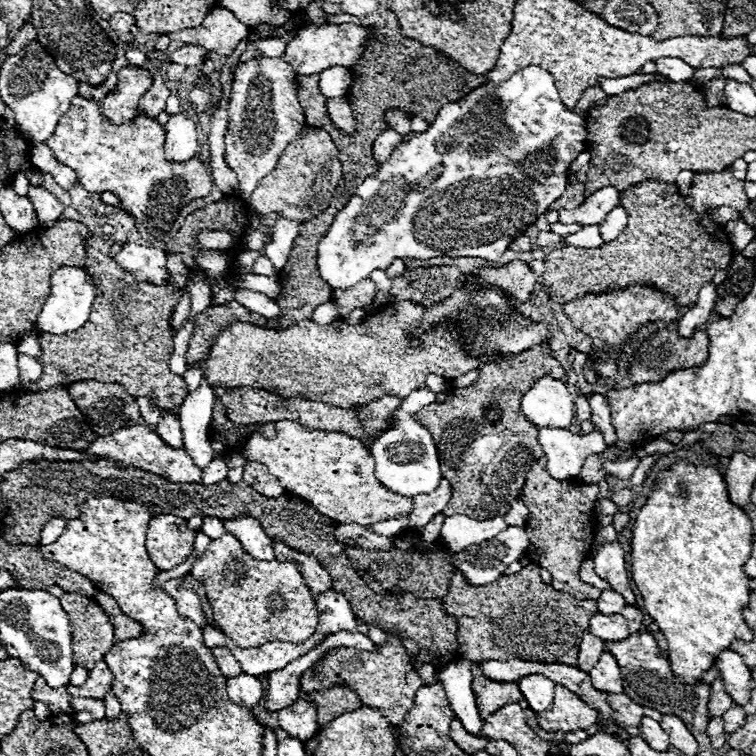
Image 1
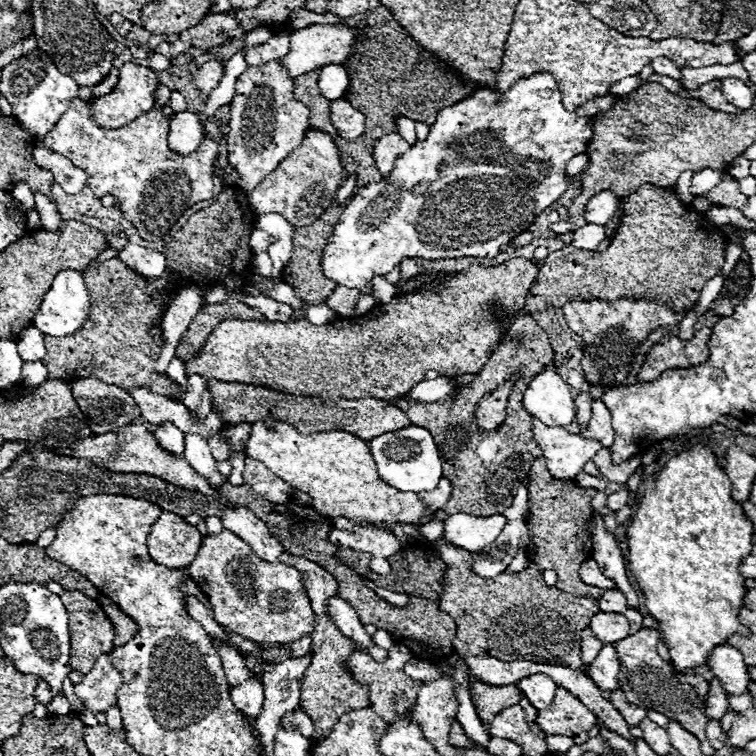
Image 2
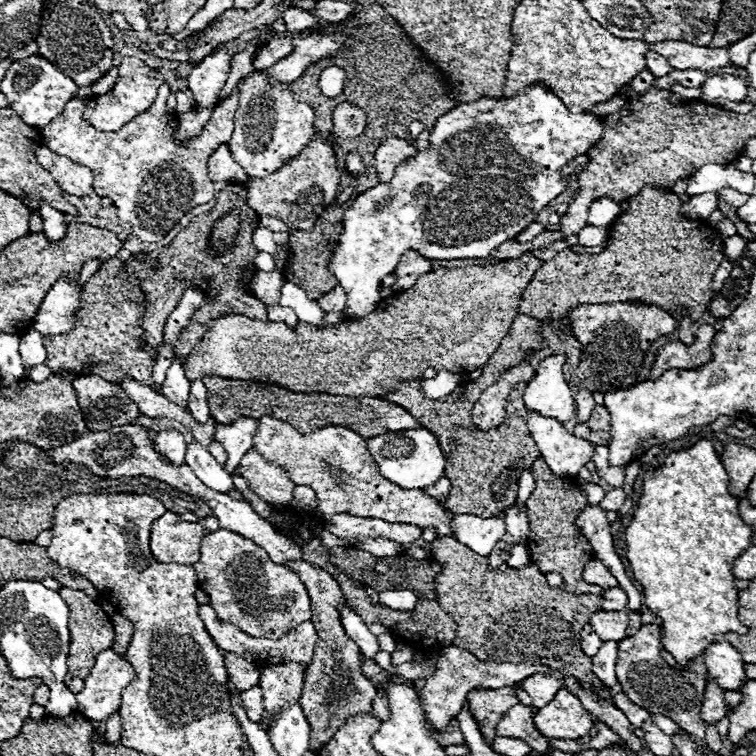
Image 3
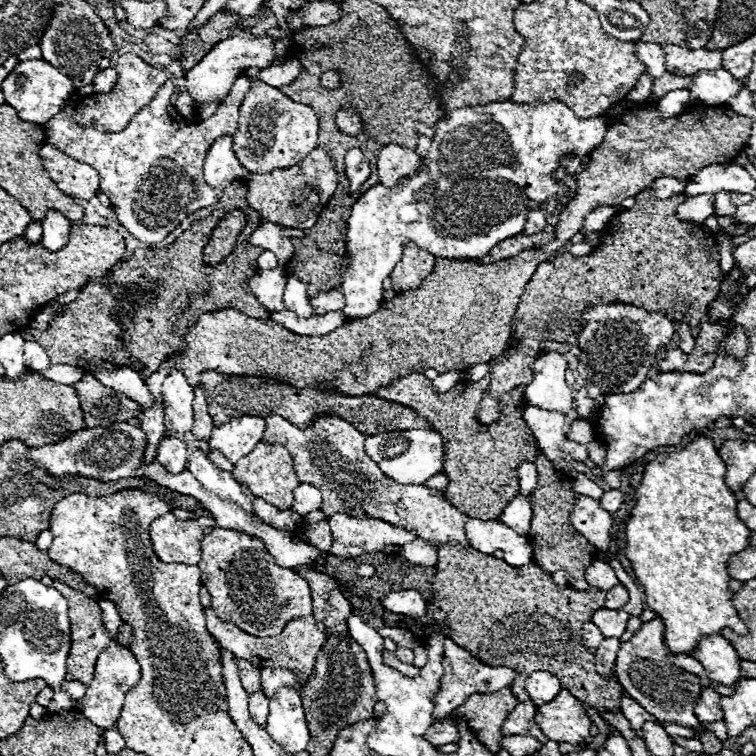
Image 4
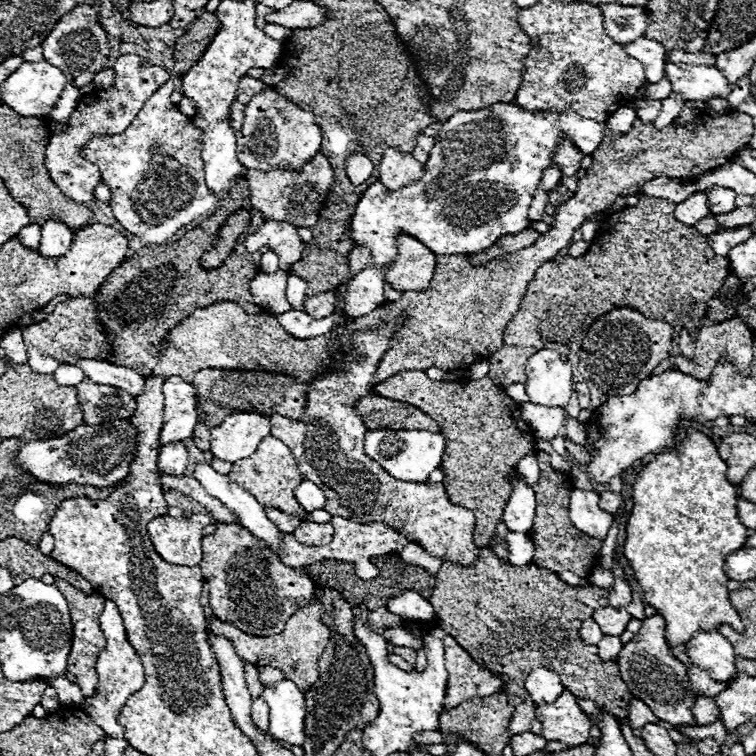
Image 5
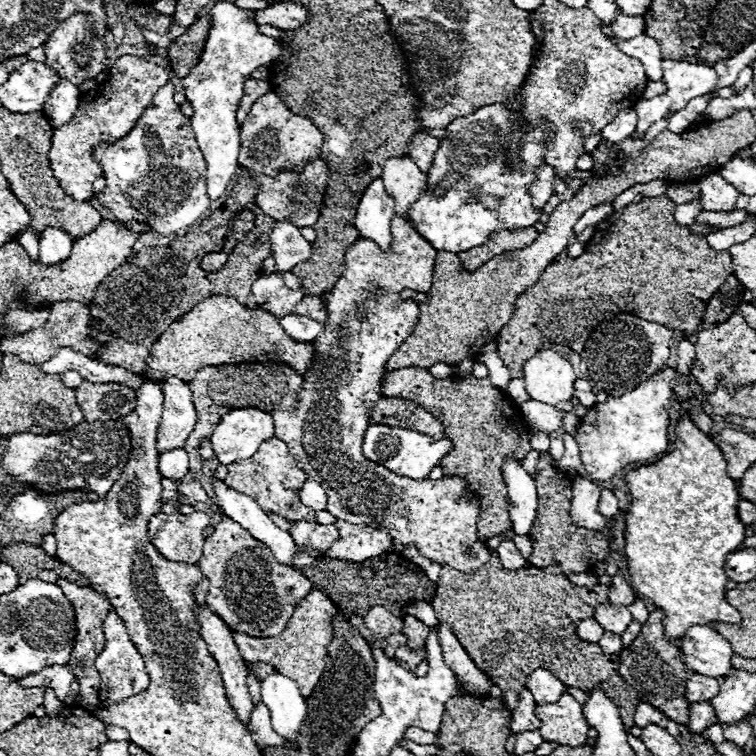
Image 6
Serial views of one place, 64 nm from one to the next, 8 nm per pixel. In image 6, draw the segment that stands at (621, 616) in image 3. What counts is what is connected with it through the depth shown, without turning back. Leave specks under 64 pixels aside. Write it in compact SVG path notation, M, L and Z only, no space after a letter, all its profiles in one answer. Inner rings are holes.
M600 604L600 606L596 606L594 620L602 626L604 632L612 632L612 634L620 636L628 628L628 624L632 622L632 614L628 612L626 606Z

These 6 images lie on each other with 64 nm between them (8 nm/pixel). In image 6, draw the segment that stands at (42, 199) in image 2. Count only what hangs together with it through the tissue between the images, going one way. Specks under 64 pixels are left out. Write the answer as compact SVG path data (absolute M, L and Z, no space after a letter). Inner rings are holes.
M46 228L44 234L40 236L40 260L44 264L60 264L66 260L72 252L72 242L70 236L60 230L60 228Z

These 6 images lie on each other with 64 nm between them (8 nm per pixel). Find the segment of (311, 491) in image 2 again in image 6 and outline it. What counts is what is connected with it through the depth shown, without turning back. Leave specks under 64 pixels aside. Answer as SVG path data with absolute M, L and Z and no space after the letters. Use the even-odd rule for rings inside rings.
M392 156L382 164L380 178L386 192L396 198L392 252L380 252L380 248L366 238L360 238L348 248L344 274L324 296L328 306L326 328L314 340L316 356L298 392L298 410L276 410L272 414L274 434L286 442L298 468L326 490L326 510L334 518L342 518L358 526L382 526L390 532L398 550L416 546L420 554L432 562L452 566L460 572L472 572L488 562L490 552L476 534L480 514L478 502L462 500L466 482L452 476L416 482L396 476L362 454L364 432L370 424L368 408L384 398L384 364L406 340L418 318L418 306L412 300L396 298L396 294L404 288L428 292L432 288L436 258L436 250L402 218L402 212L408 210L408 206L418 198L418 192L426 186L426 174L408 156ZM370 282L380 286L378 300L368 300Z

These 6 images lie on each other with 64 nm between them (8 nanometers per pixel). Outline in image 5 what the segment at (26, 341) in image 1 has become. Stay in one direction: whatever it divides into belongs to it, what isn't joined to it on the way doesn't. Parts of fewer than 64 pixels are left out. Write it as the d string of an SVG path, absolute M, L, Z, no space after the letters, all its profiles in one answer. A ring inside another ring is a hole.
M30 348L27 351L28 364L36 370L36 372L42 372L42 374L52 374L62 362L58 360L52 360L52 357L45 356L40 351L35 350L35 348Z

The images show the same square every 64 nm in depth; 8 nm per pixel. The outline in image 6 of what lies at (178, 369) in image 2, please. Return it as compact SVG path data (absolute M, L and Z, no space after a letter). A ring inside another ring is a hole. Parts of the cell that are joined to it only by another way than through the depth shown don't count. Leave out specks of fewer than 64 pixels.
M168 378L162 382L164 412L158 426L158 452L184 446L186 438L194 430L196 410L192 402L192 390L188 382L180 378Z

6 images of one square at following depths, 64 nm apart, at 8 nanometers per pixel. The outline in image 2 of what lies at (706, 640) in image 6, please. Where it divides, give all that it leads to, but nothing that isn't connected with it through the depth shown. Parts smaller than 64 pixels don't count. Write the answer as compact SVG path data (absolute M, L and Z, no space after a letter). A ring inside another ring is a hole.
M716 646L714 652L710 654L708 666L712 668L714 676L722 682L722 688L728 694L740 696L740 694L748 694L748 686L750 686L750 674L748 674L748 666L742 660L742 654L728 646Z

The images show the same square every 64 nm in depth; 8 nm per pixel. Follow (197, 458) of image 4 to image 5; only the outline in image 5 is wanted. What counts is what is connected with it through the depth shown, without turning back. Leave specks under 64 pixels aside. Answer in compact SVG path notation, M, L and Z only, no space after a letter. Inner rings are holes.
M200 460L194 464L194 478L202 482L204 490L210 492L214 498L224 502L242 522L246 530L250 530L254 536L262 538L274 552L280 550L280 536L278 528L266 518L262 506L258 500L242 490L238 484L230 482L226 474L218 474L208 462Z

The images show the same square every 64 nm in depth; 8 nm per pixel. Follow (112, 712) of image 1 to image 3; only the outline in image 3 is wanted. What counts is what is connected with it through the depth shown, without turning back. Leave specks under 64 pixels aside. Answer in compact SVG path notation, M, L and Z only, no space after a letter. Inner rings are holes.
M114 712L114 714L112 714L110 718L108 718L108 722L106 722L104 730L106 730L106 738L108 738L108 742L118 742L118 740L120 740L120 730L122 730L122 720L120 720L118 712Z

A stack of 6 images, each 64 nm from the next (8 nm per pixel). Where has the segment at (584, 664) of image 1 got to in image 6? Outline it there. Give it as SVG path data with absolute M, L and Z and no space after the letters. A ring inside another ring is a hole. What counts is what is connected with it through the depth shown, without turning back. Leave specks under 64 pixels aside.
M586 618L586 620L582 620L580 624L578 624L578 628L576 628L576 632L578 632L578 636L584 640L584 642L598 642L600 638L602 638L602 626L598 626L598 622L594 622L594 618Z

